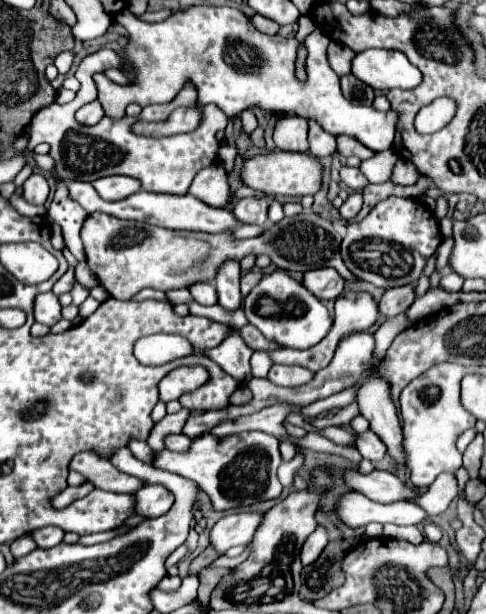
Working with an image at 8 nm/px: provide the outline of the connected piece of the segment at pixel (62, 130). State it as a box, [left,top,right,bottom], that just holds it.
[29,49,229,195]

